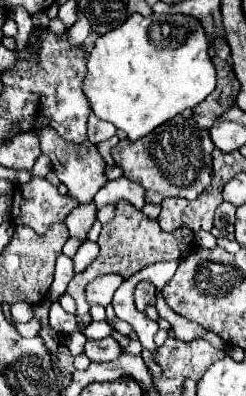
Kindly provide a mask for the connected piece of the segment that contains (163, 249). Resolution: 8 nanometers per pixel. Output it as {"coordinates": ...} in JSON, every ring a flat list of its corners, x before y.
{"coordinates":[[120,200,116,204,114,220,102,226,102,232,100,232,100,238,98,238,98,246,100,246,98,258,82,274,76,274,70,280,68,288,66,288,66,292,76,300,78,328,84,330,92,322,90,316,88,316,90,306,86,304,86,298,84,298,84,288,86,288,88,282,92,282,96,276,104,276,104,274,112,274,112,272,118,272,124,278,130,278,132,274,140,272,144,266,150,266,150,264,156,264,156,262,164,262,164,260,178,260,180,252,184,248,190,248,192,242,194,242,194,234,188,228,178,228,174,232,164,232,158,226,158,220,146,218,146,214,136,210,130,202]]}

